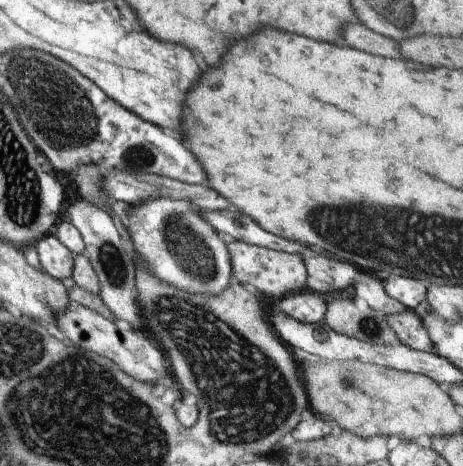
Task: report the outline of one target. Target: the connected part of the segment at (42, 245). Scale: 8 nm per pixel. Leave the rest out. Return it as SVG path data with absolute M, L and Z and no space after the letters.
M49 234L32 244L42 270L54 280L61 281L72 276L74 256Z

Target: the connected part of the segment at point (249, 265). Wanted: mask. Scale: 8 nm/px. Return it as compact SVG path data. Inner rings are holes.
M243 242L226 244L234 278L241 284L252 287L266 301L276 303L286 295L293 295L305 289L306 271L301 256L297 253L283 253Z

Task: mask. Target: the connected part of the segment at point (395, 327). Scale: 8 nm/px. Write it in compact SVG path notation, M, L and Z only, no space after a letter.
M406 309L402 314L387 315L383 318L404 346L427 353L435 353L428 333L422 326L422 321L413 310Z

